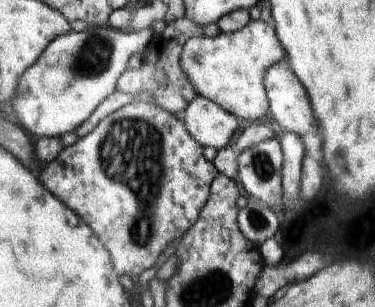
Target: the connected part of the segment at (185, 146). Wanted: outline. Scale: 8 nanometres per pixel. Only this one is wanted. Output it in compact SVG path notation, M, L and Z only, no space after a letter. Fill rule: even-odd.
M137 100L105 116L89 134L65 147L51 162L42 165L37 177L38 181L43 182L43 186L55 195L55 198L59 198L63 204L67 204L73 212L77 212L91 226L91 230L97 234L97 238L111 255L115 272L118 275L128 274L136 279L141 272L155 266L157 258L161 256L161 252L167 248L170 242L173 242L175 238L181 238L190 229L190 226L197 222L201 209L209 198L211 183L217 175L216 166L204 157L204 148L188 133L187 127L179 115L168 113L157 103Z

